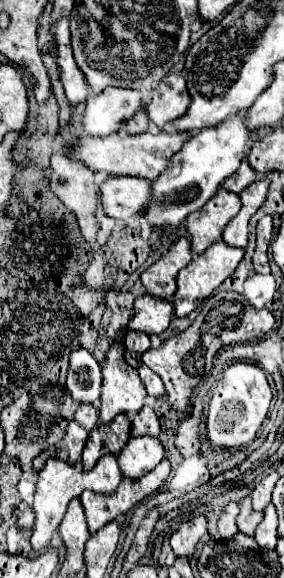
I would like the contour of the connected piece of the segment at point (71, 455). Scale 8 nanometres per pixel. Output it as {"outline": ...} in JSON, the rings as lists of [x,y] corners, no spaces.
{"outline":[[[70,422],[64,440],[56,446],[56,456],[60,456],[60,460],[68,460],[68,464],[76,464],[78,458],[82,456],[86,440],[88,440],[88,432],[80,424]]]}

